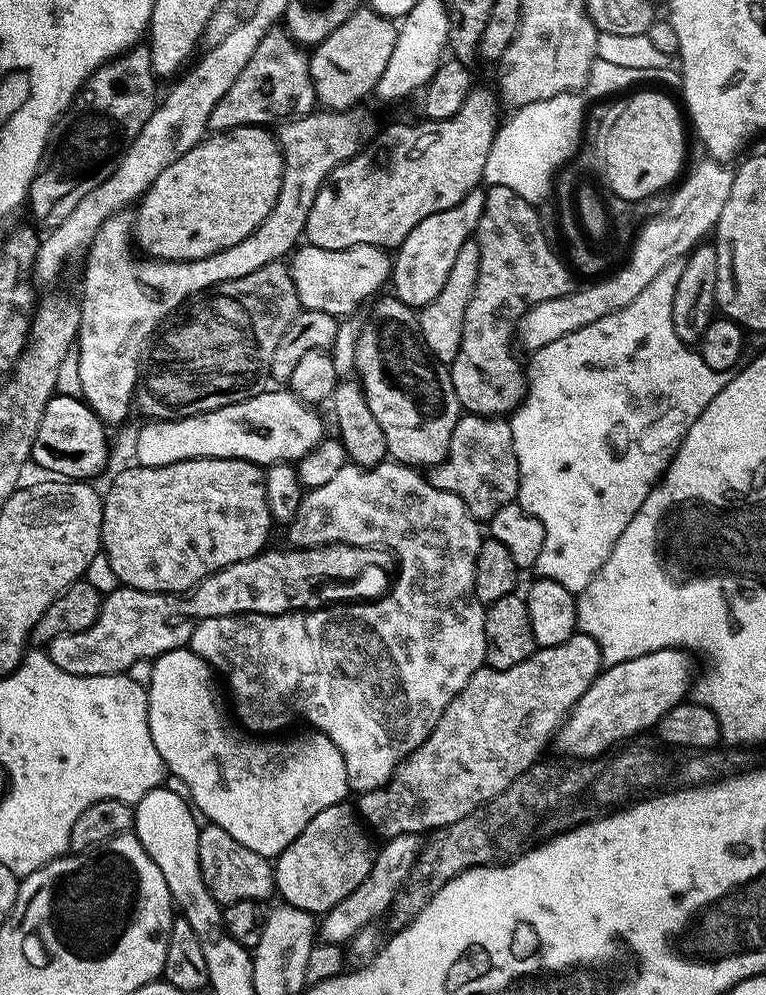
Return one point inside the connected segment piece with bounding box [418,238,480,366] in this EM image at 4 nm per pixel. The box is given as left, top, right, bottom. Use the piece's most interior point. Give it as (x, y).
(440, 323)

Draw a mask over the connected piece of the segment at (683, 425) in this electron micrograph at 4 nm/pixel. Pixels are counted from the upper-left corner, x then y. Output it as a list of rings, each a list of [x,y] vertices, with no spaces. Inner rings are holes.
[[[660,280],[656,284],[650,282],[630,306],[610,314],[606,318],[598,318],[598,322],[590,322],[590,326],[582,326],[582,330],[574,330],[554,342],[539,348],[531,353],[526,364],[526,391],[524,403],[511,413],[512,437],[514,438],[514,454],[518,458],[518,470],[520,471],[520,490],[518,503],[525,508],[531,516],[542,522],[544,541],[542,542],[542,554],[538,554],[534,572],[539,579],[553,580],[558,586],[566,586],[573,594],[578,594],[596,577],[598,570],[610,558],[610,550],[622,538],[622,530],[634,518],[634,514],[646,502],[646,498],[652,493],[653,488],[660,482],[660,477],[668,469],[668,463],[676,457],[680,443],[684,441],[684,435],[694,426],[698,414],[706,410],[706,406],[724,388],[724,376],[716,376],[718,370],[707,368],[692,368],[688,372],[688,364],[684,360],[660,360]],[[688,376],[692,376],[692,392],[688,392]]]

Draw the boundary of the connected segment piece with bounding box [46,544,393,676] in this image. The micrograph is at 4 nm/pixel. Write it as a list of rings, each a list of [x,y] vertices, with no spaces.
[[[328,544],[318,548],[284,546],[281,552],[265,550],[249,560],[234,562],[201,580],[187,594],[143,592],[137,588],[118,586],[103,597],[94,626],[78,630],[78,634],[62,634],[62,638],[54,638],[54,642],[47,644],[46,651],[54,666],[58,666],[58,670],[66,670],[66,674],[75,676],[124,674],[132,670],[128,668],[134,667],[139,660],[151,662],[170,650],[185,647],[191,641],[196,627],[206,618],[303,612],[315,605],[316,596],[326,595],[328,584],[334,583],[335,580],[362,580],[370,572],[376,572],[382,578],[386,577],[388,571],[389,574],[393,571],[391,559],[393,560],[393,557],[382,548],[363,548],[361,545]]]

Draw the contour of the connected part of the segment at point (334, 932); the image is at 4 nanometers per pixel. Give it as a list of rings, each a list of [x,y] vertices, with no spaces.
[[[402,834],[385,839],[375,853],[375,860],[356,890],[342,898],[340,902],[325,912],[318,920],[318,936],[325,944],[347,945],[364,927],[375,925],[380,915],[396,900],[396,895],[401,895],[402,889],[408,883],[416,859],[420,857],[422,840],[416,834]]]

